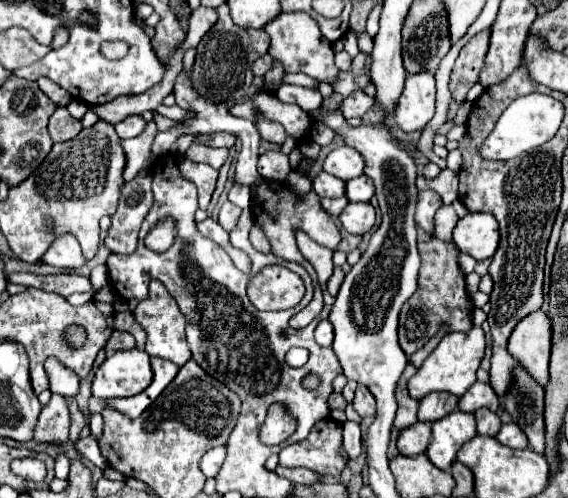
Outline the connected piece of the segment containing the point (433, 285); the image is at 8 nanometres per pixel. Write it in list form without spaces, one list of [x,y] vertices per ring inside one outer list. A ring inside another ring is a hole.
[[[429,238],[427,242],[417,242],[421,254],[421,270],[419,270],[419,288],[405,302],[399,314],[399,344],[407,356],[423,348],[427,340],[431,340],[441,326],[447,326],[447,332],[471,330],[471,314],[473,302],[465,288],[465,274],[459,268],[457,256],[459,250],[453,242],[443,242],[437,238]]]

